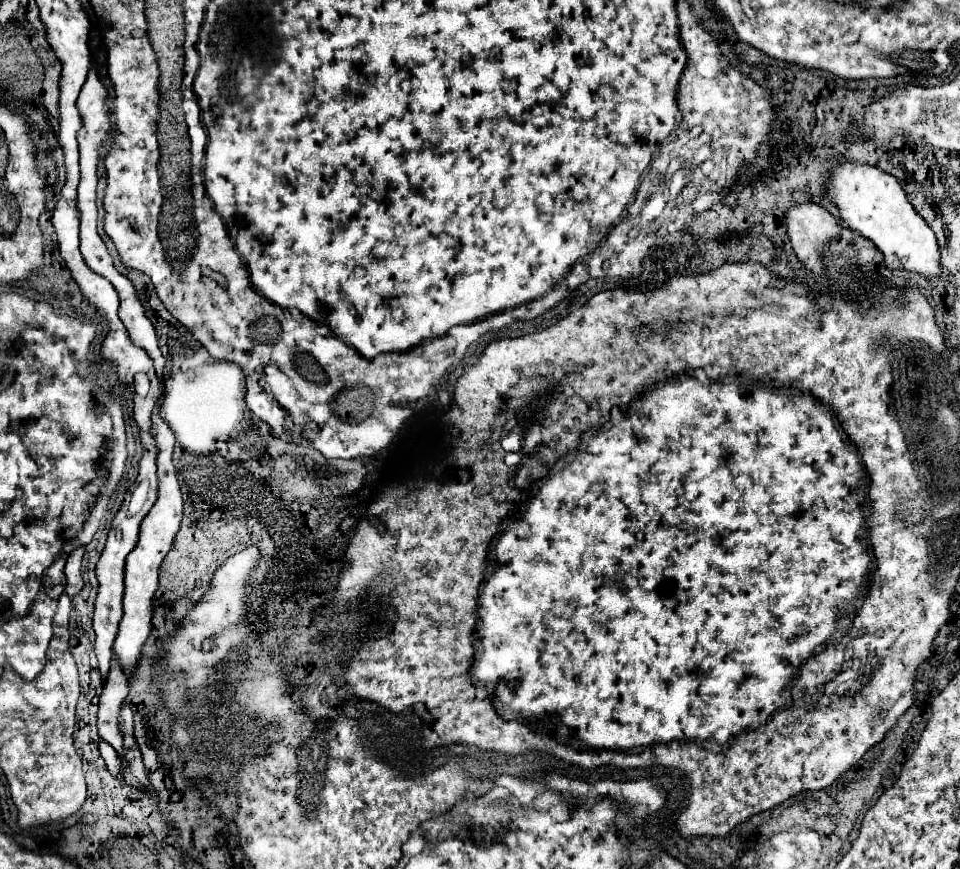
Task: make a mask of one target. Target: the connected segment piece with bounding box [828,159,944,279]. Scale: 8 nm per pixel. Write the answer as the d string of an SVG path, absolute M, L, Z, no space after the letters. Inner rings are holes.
M842 159L828 175L828 197L836 203L842 221L850 229L874 241L874 245L882 251L884 265L888 269L916 271L926 279L938 279L944 273L938 263L936 235L906 199L906 193L896 177L880 171L878 167Z

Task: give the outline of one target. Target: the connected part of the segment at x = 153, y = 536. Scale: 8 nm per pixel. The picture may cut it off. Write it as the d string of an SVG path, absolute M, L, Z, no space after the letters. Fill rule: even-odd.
M160 403L152 411L152 437L156 439L158 447L158 457L156 457L156 467L158 467L158 501L150 509L150 513L142 519L140 523L140 535L134 551L126 557L126 569L124 569L124 617L120 621L120 631L114 641L114 653L122 661L124 673L130 677L136 671L136 661L140 657L142 645L150 635L152 629L152 595L158 589L158 569L160 563L164 561L166 553L172 547L172 541L180 529L180 519L182 519L182 493L178 487L178 479L174 473L172 465L172 451L174 451L174 433L166 425L166 421L160 417Z

